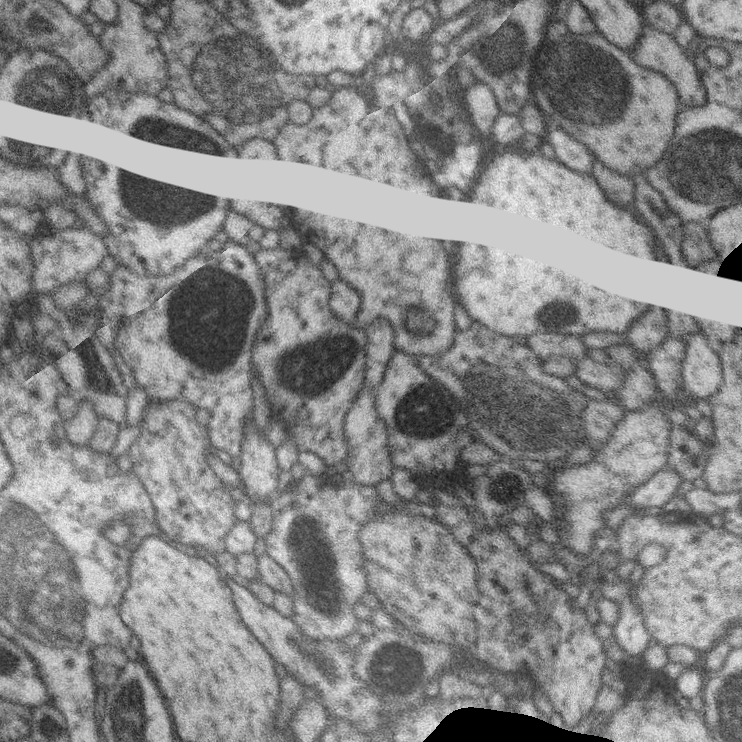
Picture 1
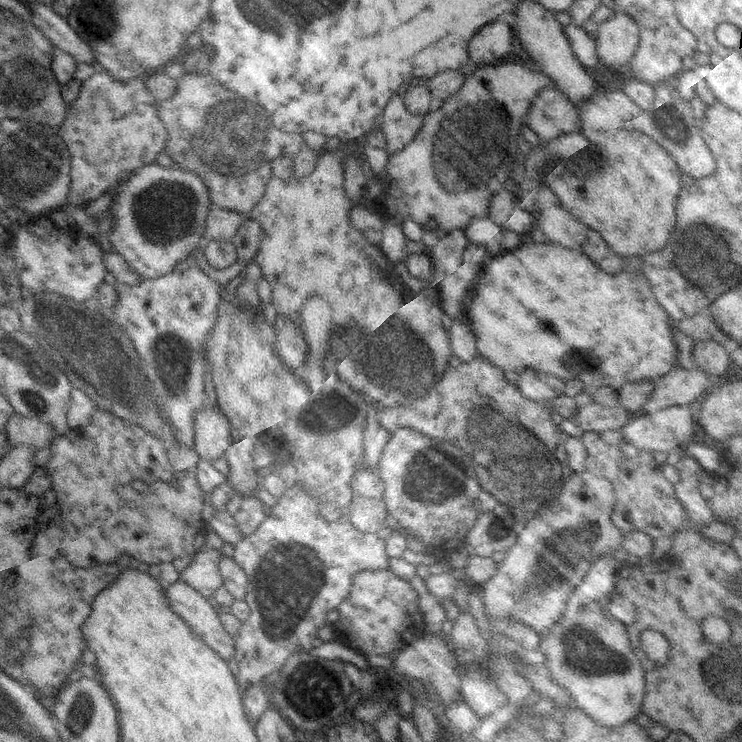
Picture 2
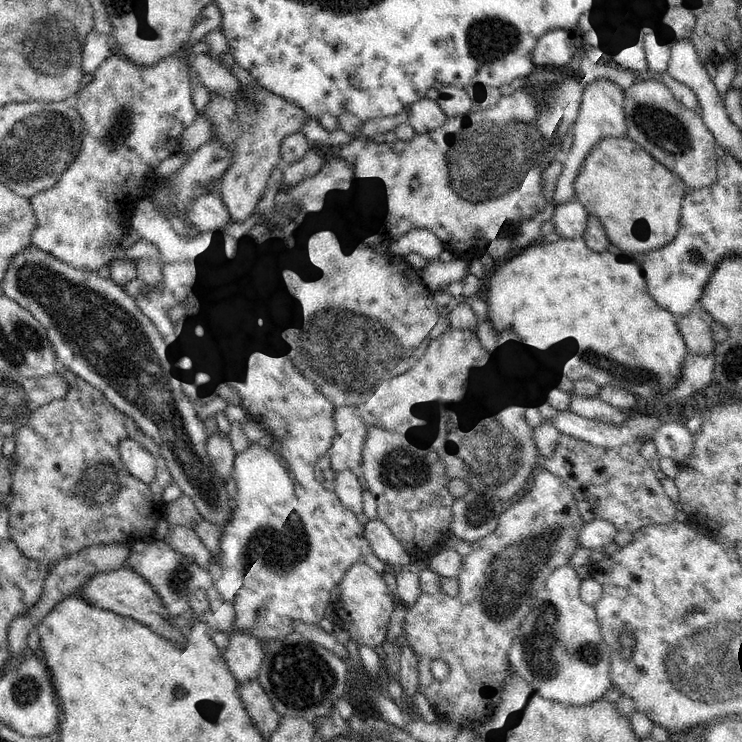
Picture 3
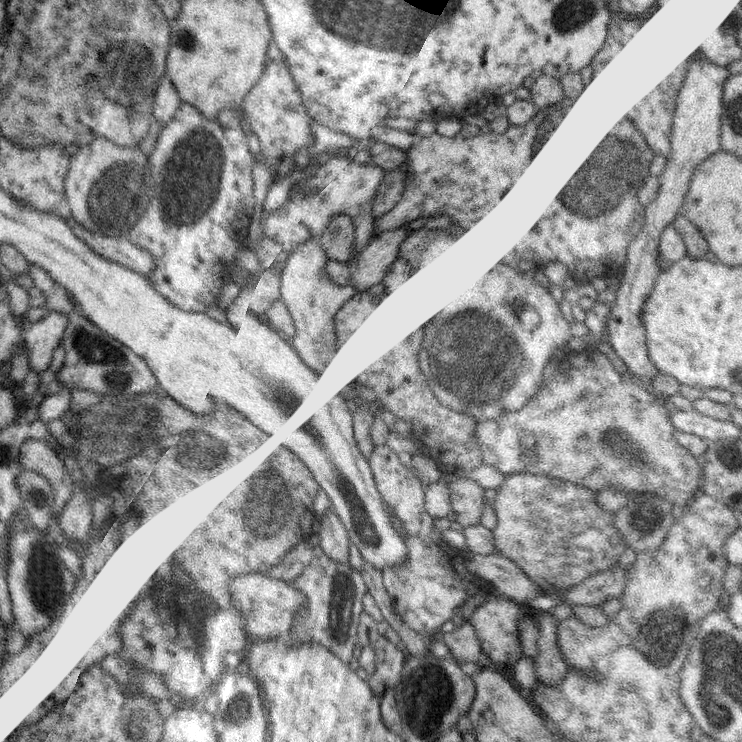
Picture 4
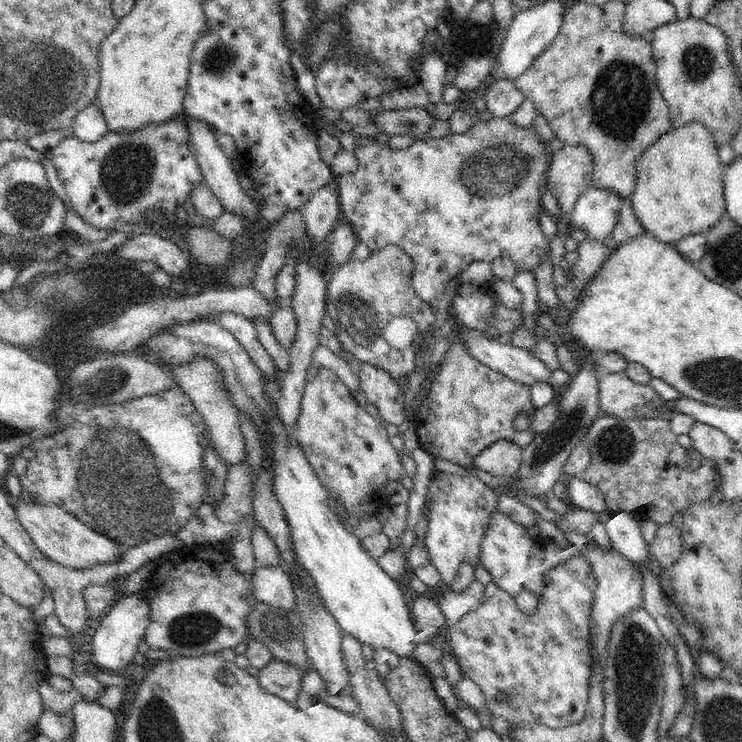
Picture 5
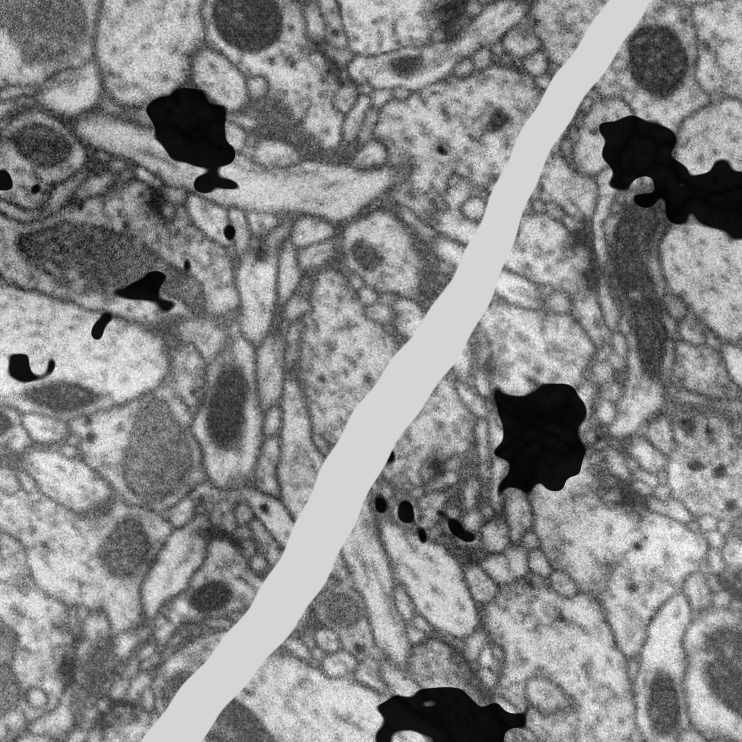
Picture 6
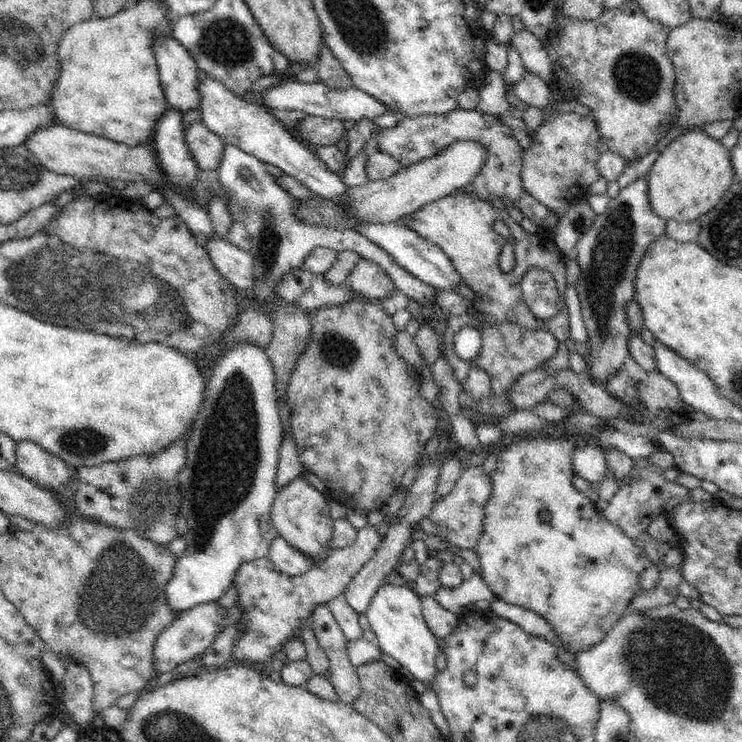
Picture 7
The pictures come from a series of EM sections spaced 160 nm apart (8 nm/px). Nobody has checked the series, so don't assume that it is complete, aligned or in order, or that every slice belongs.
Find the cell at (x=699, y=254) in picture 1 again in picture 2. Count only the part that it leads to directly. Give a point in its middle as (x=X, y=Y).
(x=702, y=328)

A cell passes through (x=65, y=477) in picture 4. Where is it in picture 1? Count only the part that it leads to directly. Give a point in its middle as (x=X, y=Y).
(x=36, y=558)

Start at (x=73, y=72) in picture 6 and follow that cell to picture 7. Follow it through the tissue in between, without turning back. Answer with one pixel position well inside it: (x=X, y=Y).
(x=10, y=129)

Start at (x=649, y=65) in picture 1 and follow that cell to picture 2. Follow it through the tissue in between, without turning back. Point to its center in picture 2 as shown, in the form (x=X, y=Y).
(x=613, y=121)

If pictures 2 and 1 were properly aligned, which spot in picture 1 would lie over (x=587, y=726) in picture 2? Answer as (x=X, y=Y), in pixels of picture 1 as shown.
(x=606, y=651)

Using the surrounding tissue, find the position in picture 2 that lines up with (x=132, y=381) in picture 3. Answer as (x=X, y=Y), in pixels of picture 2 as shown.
(x=139, y=412)

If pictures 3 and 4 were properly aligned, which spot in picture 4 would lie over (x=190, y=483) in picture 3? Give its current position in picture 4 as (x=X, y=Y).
(x=341, y=498)

